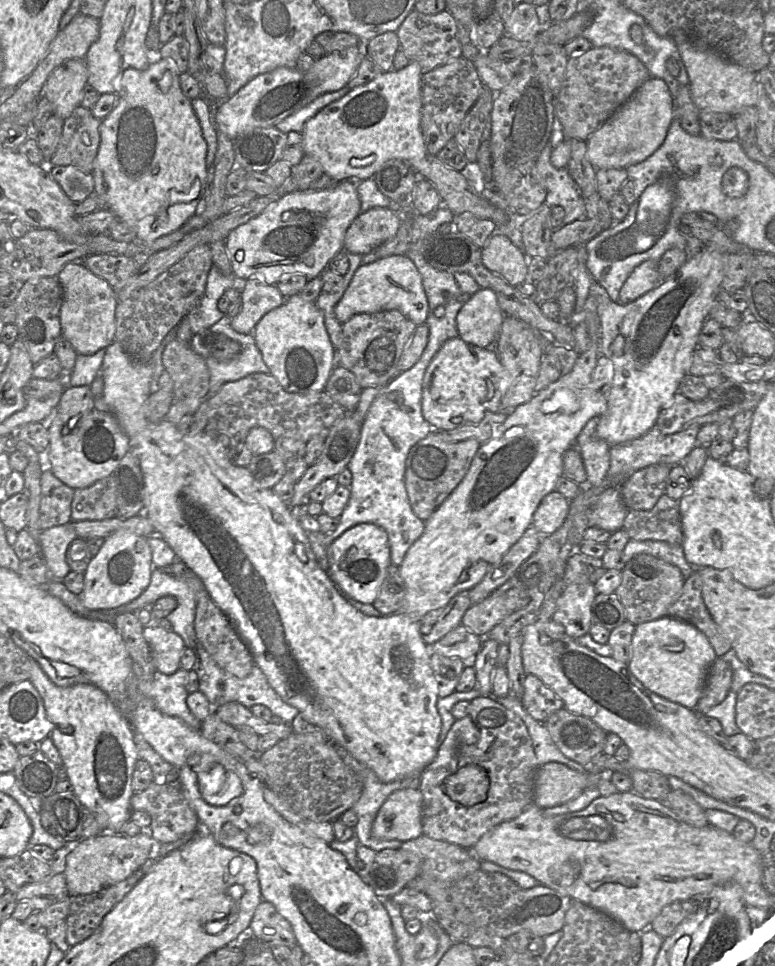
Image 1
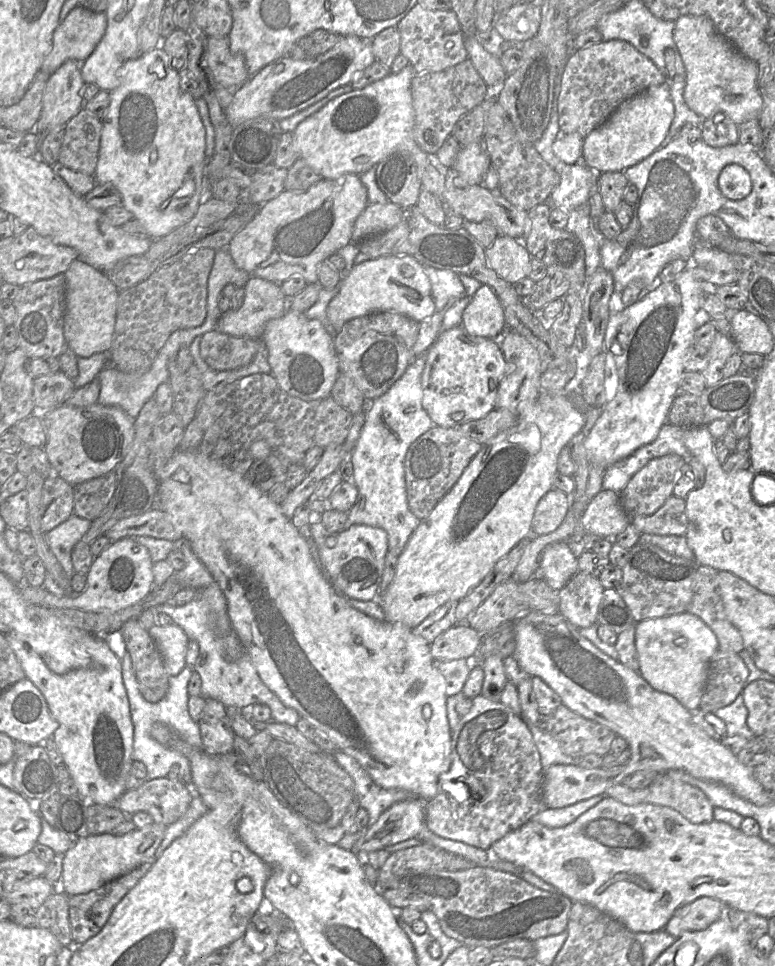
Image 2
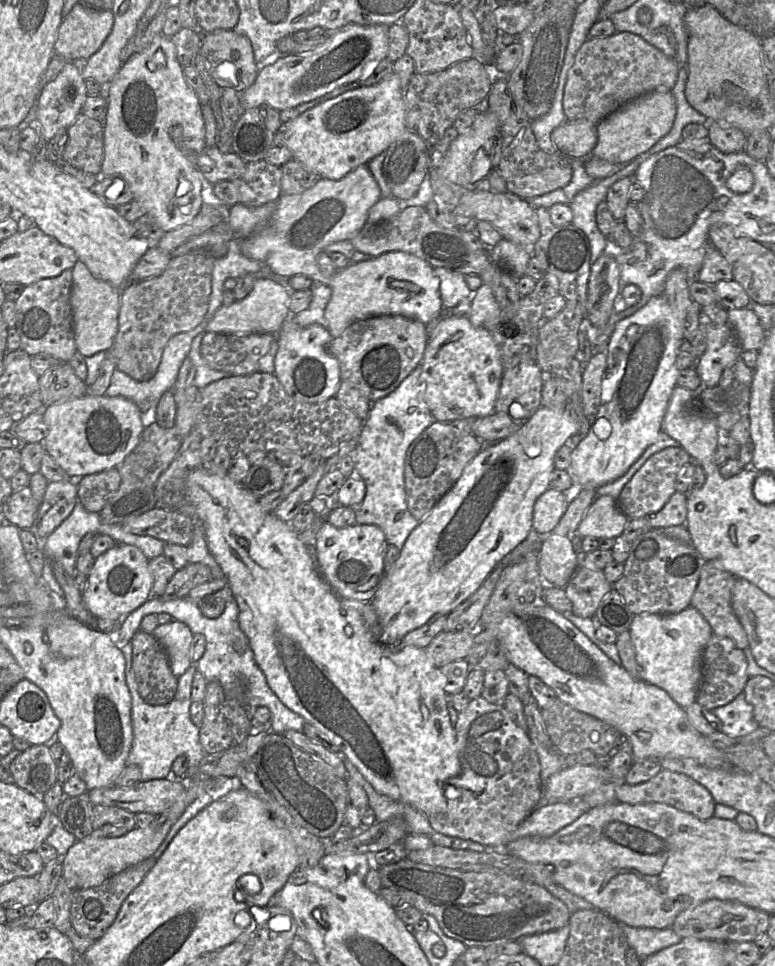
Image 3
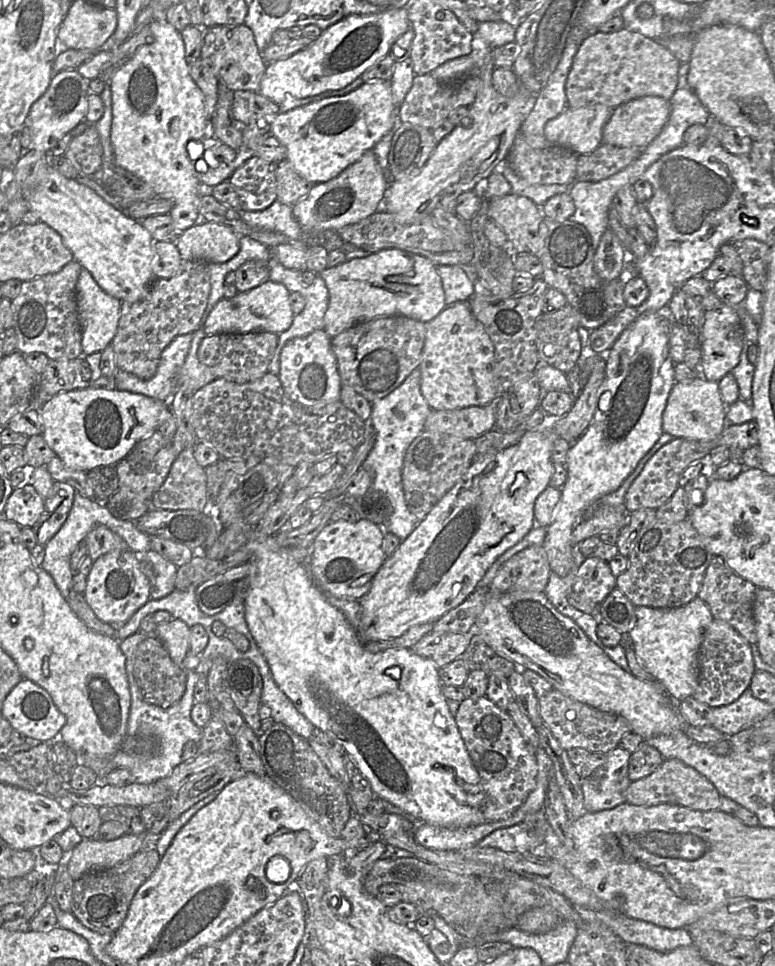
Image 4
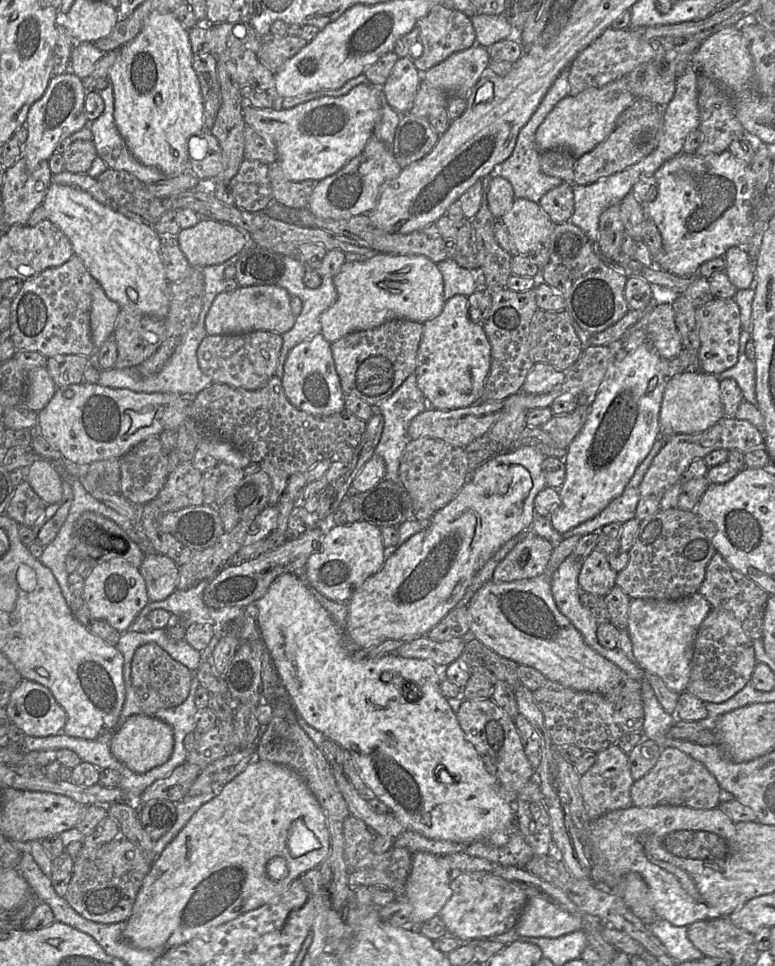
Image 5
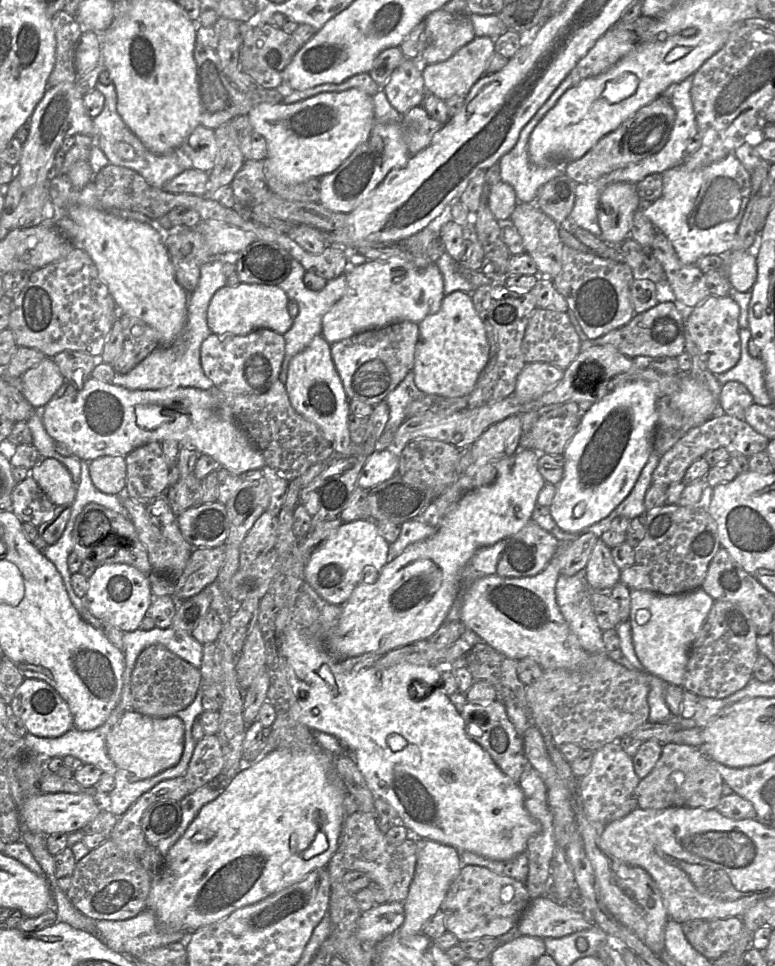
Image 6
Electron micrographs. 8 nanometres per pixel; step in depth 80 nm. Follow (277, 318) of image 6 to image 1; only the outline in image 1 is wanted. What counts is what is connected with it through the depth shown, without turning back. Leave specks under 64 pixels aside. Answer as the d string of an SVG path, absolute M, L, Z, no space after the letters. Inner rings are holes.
M254 278L237 283L236 288L241 293L242 307L241 311L231 318L231 326L242 334L252 334L260 319L286 300L276 285L268 285Z

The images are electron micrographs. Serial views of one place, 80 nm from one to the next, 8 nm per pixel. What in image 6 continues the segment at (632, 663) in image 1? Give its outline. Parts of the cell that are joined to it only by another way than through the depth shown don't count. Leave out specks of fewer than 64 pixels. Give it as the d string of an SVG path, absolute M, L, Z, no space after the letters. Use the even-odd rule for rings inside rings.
M701 587L677 595L660 595L645 590L631 590L632 640L644 671L669 685L683 686L686 665L693 642L697 638L714 600Z

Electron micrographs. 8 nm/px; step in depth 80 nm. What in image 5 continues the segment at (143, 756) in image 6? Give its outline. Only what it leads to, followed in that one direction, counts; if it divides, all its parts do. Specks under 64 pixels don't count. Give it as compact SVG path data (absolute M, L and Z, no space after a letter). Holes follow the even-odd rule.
M143 714L130 716L120 728L116 728L111 739L113 756L131 771L144 774L166 763L174 748L173 730L167 723Z

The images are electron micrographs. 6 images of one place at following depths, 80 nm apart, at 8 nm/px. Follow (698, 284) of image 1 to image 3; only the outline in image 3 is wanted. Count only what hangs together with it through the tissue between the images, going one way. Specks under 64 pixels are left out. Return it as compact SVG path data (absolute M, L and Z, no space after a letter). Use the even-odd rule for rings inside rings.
M664 294L652 297L634 314L620 320L610 336L602 379L601 404L589 431L572 450L569 473L574 490L597 489L624 475L648 446L657 441L674 388L678 385L676 360L685 339L685 327Z

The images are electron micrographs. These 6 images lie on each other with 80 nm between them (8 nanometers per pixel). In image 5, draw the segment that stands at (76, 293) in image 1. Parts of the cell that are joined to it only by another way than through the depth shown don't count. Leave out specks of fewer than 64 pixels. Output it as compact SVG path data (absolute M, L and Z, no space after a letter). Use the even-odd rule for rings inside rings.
M96 284L92 291L90 330L92 341L97 349L113 335L120 310L119 304L111 300L103 288Z

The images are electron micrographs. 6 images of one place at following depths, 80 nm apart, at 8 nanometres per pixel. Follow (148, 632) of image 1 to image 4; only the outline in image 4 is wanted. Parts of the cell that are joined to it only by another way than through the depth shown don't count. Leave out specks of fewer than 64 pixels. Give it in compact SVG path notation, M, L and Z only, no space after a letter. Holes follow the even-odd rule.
M172 618L168 623L157 624L154 633L166 647L172 661L181 667L190 651L190 627L182 620Z

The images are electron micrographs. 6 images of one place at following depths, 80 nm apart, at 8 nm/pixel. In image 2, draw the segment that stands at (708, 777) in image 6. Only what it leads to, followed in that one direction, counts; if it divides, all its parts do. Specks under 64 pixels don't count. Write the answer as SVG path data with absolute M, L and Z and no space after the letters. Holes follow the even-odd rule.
M660 773L647 787L633 790L622 784L607 789L606 796L628 806L642 803L670 807L694 824L710 823L714 807L699 788Z

